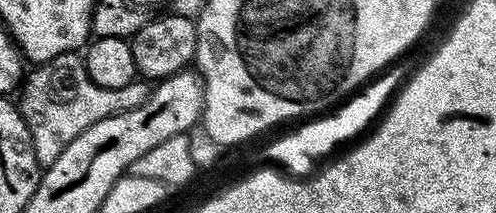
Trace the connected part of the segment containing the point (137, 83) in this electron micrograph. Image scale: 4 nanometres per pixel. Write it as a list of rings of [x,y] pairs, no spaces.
[[[76,52],[64,53],[53,61],[38,64],[34,68],[37,70],[30,77],[28,74],[27,80],[20,90],[22,93],[19,108],[27,127],[31,131],[31,143],[35,147],[35,159],[37,164],[42,167],[55,163],[55,159],[59,159],[59,155],[64,149],[87,127],[99,123],[99,119],[109,117],[113,113],[124,113],[127,109],[135,109],[149,99],[150,86],[145,86],[148,84],[141,79],[134,79],[127,87],[119,87],[118,89],[99,87],[94,81],[89,80],[89,72],[85,70],[85,62],[80,56],[77,56]]]

